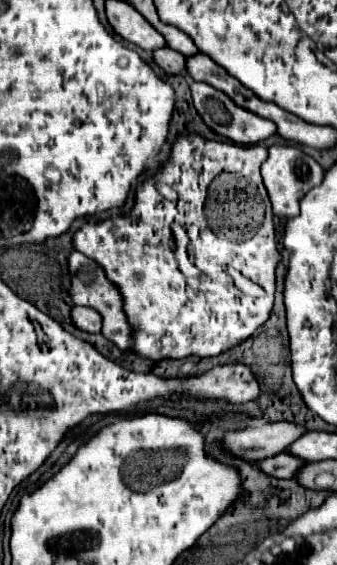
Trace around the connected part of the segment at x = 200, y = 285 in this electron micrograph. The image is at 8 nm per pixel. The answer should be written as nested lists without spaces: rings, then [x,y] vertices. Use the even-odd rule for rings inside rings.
[[[199,133],[177,135],[169,159],[159,167],[159,181],[163,181],[163,185],[175,189],[177,193],[175,205],[159,203],[159,193],[153,187],[141,187],[131,213],[109,217],[99,223],[89,223],[73,233],[73,249],[99,263],[107,279],[119,289],[123,297],[123,311],[131,325],[131,351],[137,357],[151,361],[185,359],[191,355],[217,357],[247,341],[269,319],[275,297],[275,267],[281,261],[281,255],[275,247],[271,203],[259,173],[259,167],[265,159],[267,149],[263,145],[209,141]],[[177,215],[189,237],[187,253],[189,261],[199,269],[197,277],[183,275],[177,267],[175,257],[171,255],[169,225]],[[227,265],[235,267],[245,277],[261,285],[267,295],[263,299],[245,297],[225,273]]]

